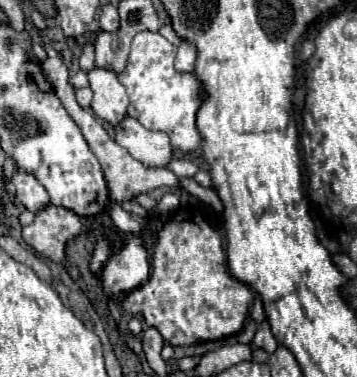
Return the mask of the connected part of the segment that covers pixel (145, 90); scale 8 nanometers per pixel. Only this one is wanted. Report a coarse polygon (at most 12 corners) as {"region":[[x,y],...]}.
{"region":[[139,32],[119,82],[127,114],[193,152],[201,136],[195,74],[177,48]]}

